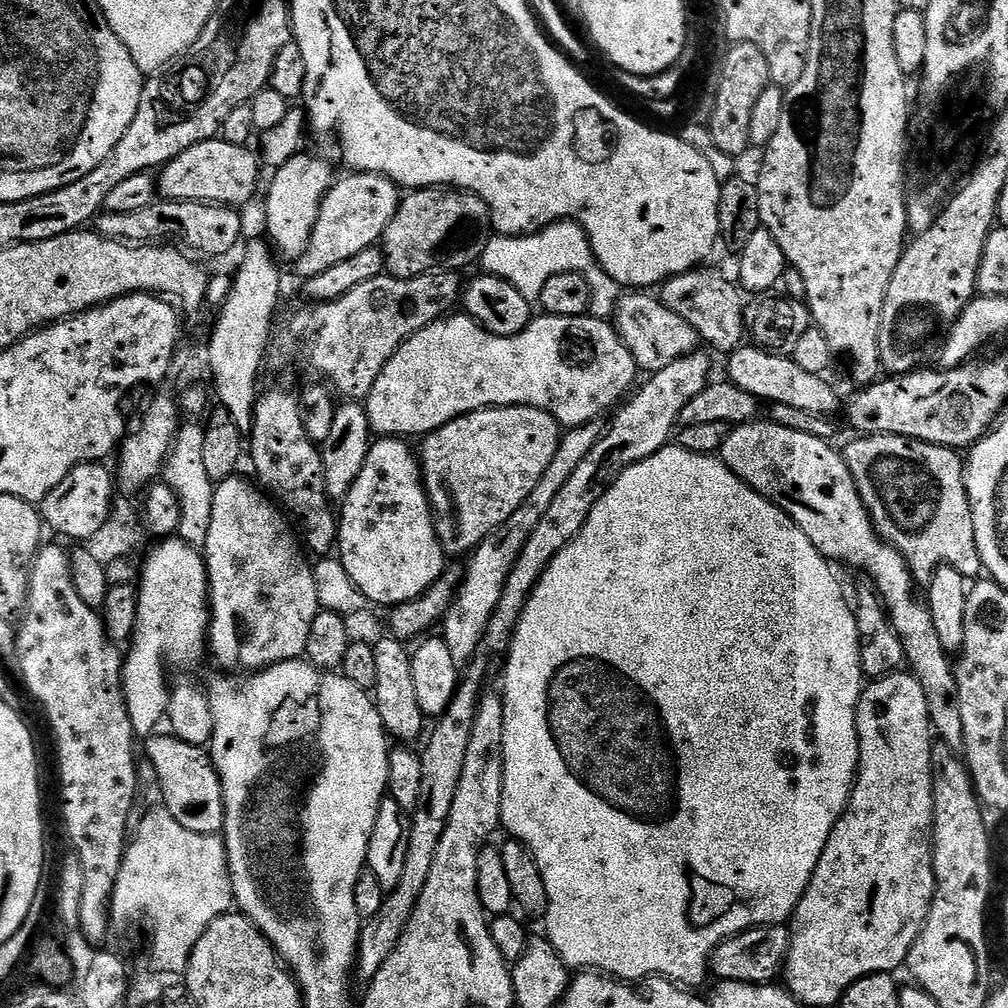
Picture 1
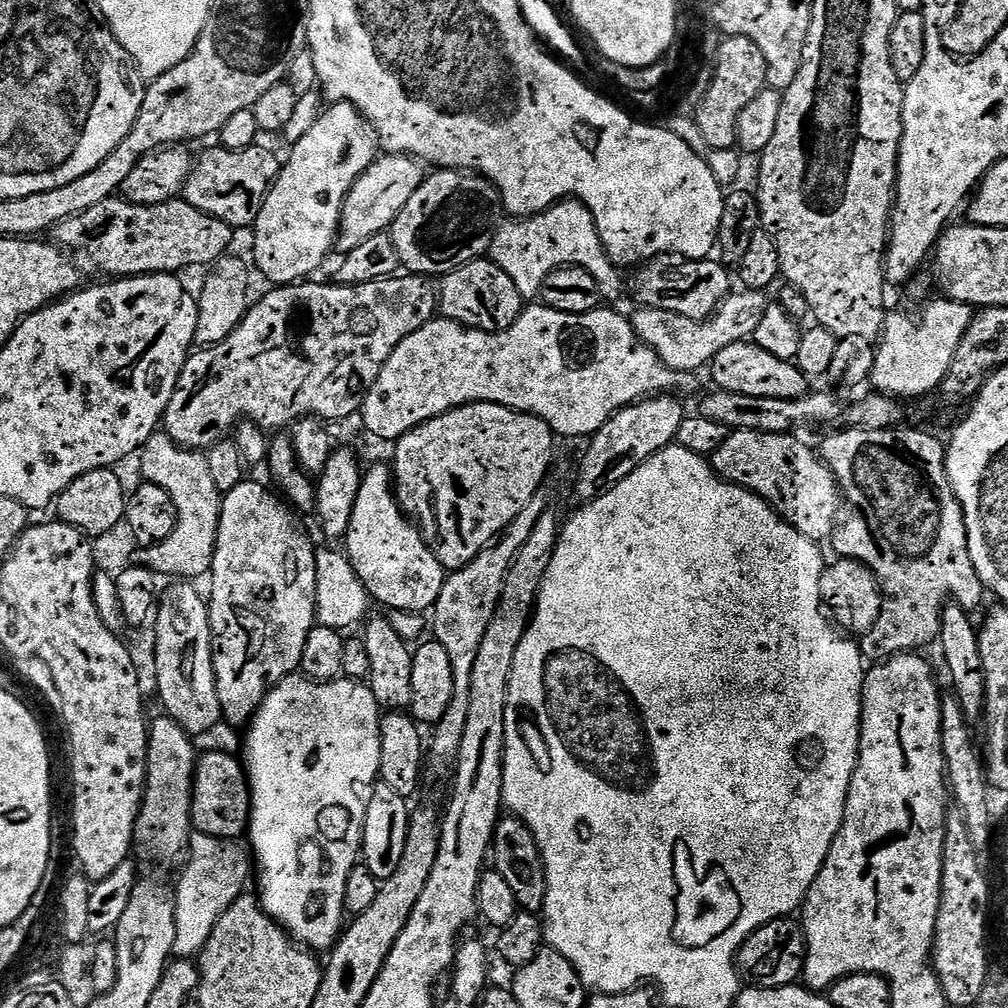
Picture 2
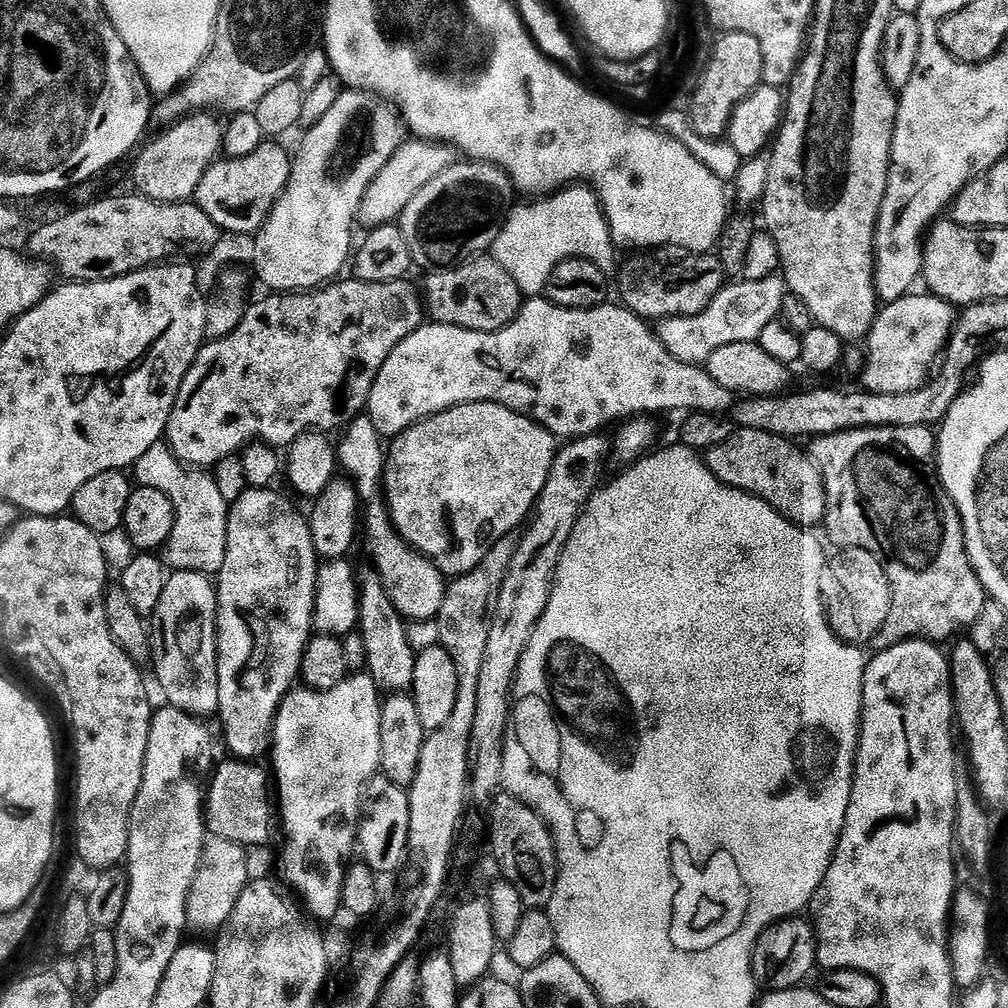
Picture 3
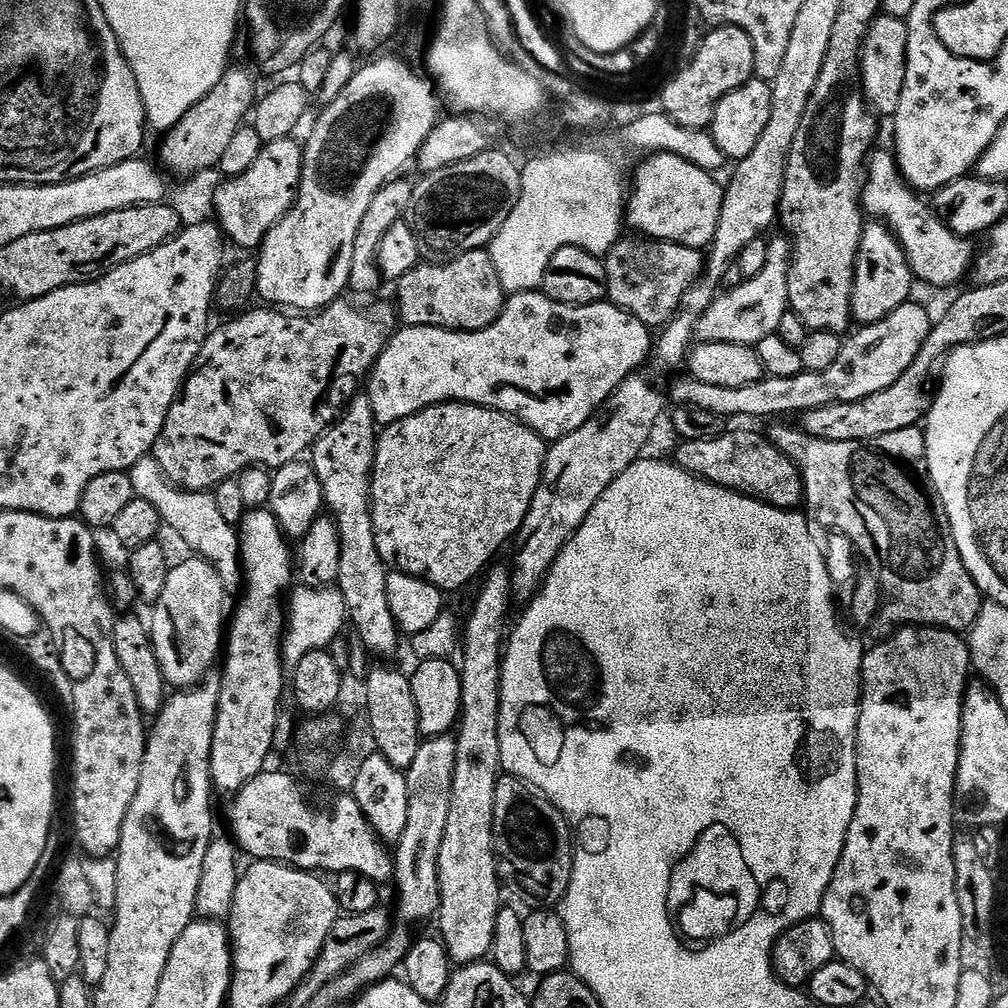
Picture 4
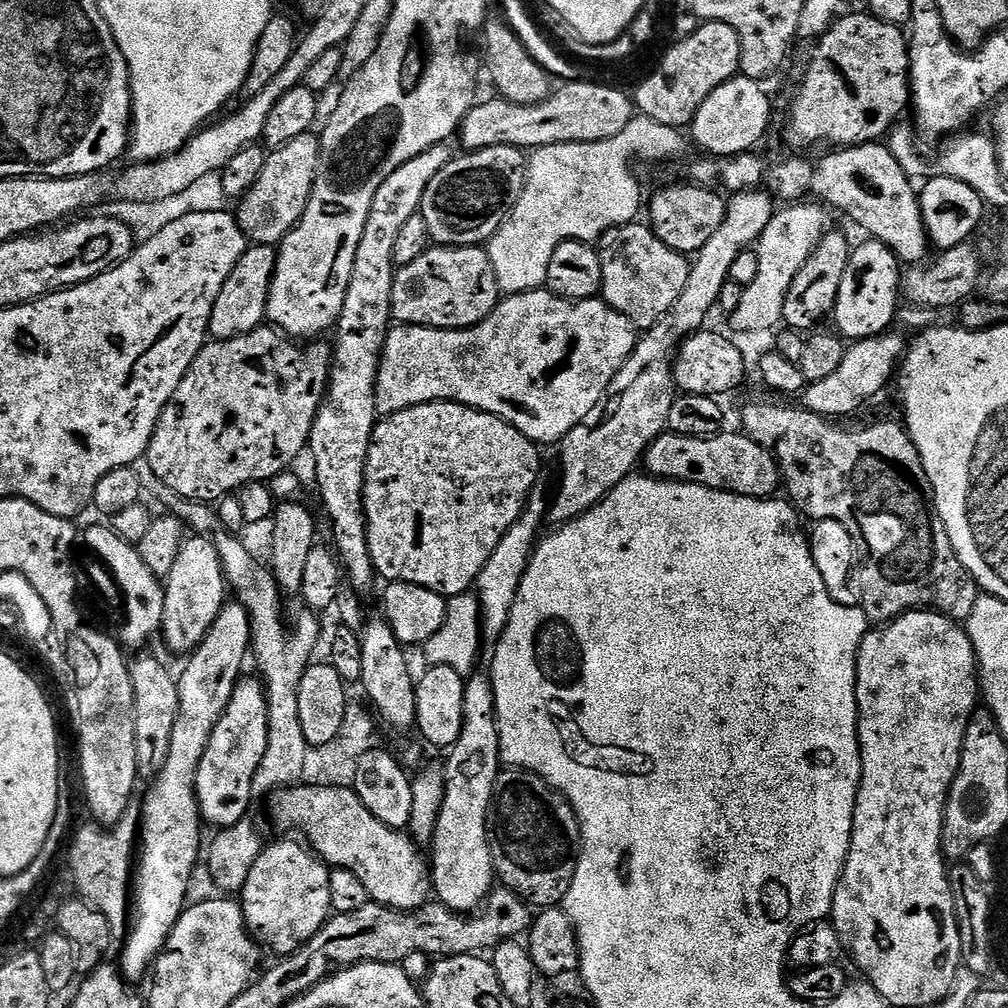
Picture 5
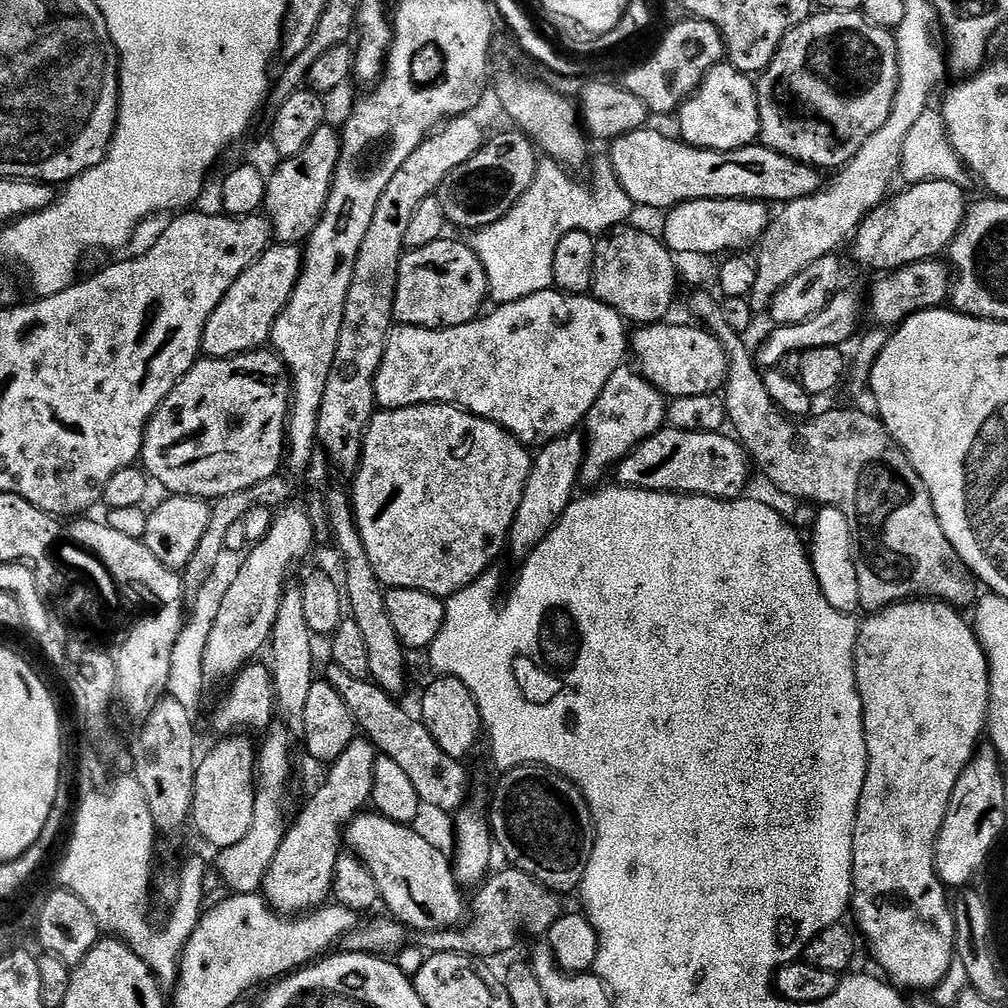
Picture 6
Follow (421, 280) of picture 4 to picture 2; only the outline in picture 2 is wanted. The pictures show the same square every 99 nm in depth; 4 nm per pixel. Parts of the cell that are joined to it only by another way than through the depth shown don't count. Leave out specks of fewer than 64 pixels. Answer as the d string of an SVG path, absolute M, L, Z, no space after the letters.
M490 258L470 261L466 266L449 272L438 284L438 312L464 328L479 332L504 332L513 328L524 313L526 297L514 286L514 278L506 274Z

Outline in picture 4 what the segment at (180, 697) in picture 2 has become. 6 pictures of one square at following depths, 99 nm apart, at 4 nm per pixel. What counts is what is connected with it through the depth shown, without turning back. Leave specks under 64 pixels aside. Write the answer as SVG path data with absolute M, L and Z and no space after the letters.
M197 556L169 569L165 589L153 605L150 631L164 680L169 687L187 690L201 683L221 653L226 626L226 593L216 571Z

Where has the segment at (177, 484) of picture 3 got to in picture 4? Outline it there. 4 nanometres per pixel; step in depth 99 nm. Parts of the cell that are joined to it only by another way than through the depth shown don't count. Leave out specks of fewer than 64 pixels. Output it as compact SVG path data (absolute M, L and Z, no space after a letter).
M155 455L142 457L127 471L130 482L134 482L136 498L145 499L160 515L163 527L169 528L186 547L189 553L205 560L216 571L225 593L239 593L242 588L242 565L240 562L240 537L237 525L226 522L218 511L211 491L187 492L171 484L158 466Z

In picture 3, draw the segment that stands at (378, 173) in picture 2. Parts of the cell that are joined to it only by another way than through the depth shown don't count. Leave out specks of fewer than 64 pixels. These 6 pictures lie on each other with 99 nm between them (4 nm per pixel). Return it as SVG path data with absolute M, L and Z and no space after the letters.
M419 138L405 139L404 145L390 158L390 162L382 168L382 174L374 178L362 202L358 217L365 229L379 228L381 224L399 221L400 215L410 206L410 198L426 186L426 182L434 182L438 174L442 174L452 164L457 163L458 152L450 144L442 144L434 140L421 140Z

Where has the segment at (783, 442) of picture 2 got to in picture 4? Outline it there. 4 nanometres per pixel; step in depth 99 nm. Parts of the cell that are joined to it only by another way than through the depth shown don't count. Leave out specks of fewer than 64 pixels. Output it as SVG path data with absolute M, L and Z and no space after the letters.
M729 430L724 435L713 440L703 440L702 442L683 441L679 445L674 456L674 463L682 470L686 470L691 476L699 476L701 480L706 480L710 484L717 484L719 488L729 488L731 492L740 492L743 496L749 496L755 500L760 500L763 504L769 504L775 508L787 508L796 510L801 507L804 498L804 483L800 477L800 471L782 454L782 450L775 448L767 435L756 432L735 432Z

